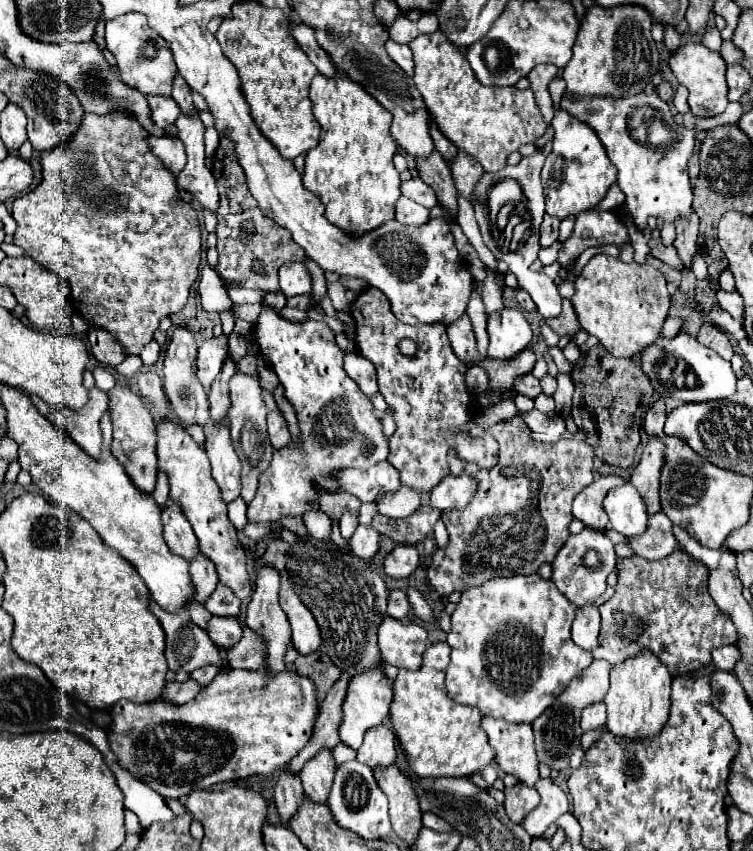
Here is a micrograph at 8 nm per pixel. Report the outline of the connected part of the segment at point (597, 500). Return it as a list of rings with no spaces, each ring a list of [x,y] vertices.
[[[611,474],[593,480],[575,498],[575,502],[573,502],[573,516],[583,520],[587,528],[603,530],[607,526],[607,522],[609,522],[609,518],[605,514],[605,508],[603,508],[605,494],[611,488],[617,488],[617,486],[623,486],[623,484],[625,484],[625,480],[621,476],[611,476]]]

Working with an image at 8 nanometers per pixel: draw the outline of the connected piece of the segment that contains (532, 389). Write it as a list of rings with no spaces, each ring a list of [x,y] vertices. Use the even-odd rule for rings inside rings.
[[[523,374],[523,376],[515,378],[513,390],[515,390],[515,392],[521,392],[521,394],[525,394],[525,396],[535,398],[535,396],[541,392],[541,386],[539,386],[539,380],[537,380],[533,374]]]

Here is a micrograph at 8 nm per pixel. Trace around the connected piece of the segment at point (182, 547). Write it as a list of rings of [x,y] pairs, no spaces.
[[[167,498],[167,504],[163,508],[163,536],[169,548],[183,558],[191,560],[193,554],[197,554],[199,550],[197,536],[193,534],[193,528],[185,518],[181,506],[173,498]]]

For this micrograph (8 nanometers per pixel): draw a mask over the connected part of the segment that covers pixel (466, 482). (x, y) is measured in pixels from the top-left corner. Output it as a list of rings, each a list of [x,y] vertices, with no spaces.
[[[463,472],[459,476],[445,476],[433,490],[431,490],[431,500],[429,504],[437,510],[453,510],[453,508],[463,508],[471,502],[471,498],[477,494],[479,482]]]

